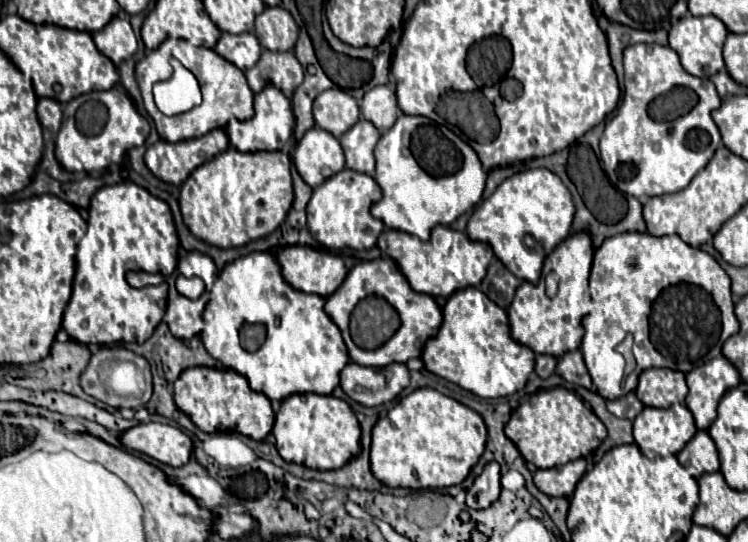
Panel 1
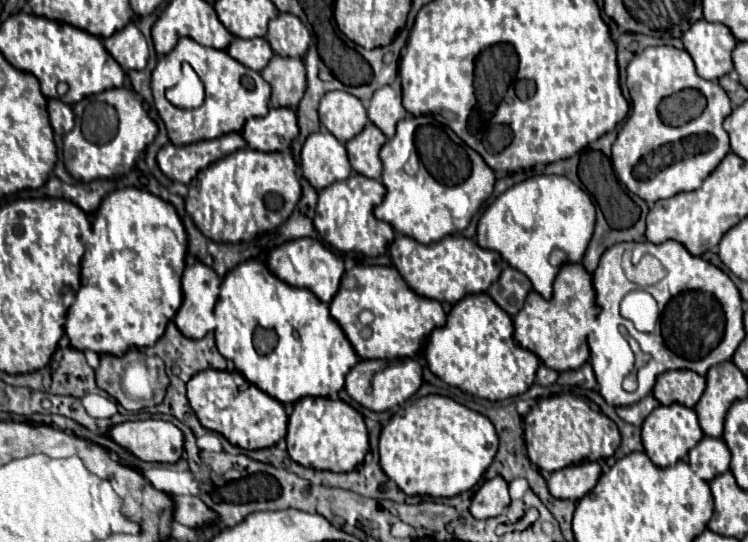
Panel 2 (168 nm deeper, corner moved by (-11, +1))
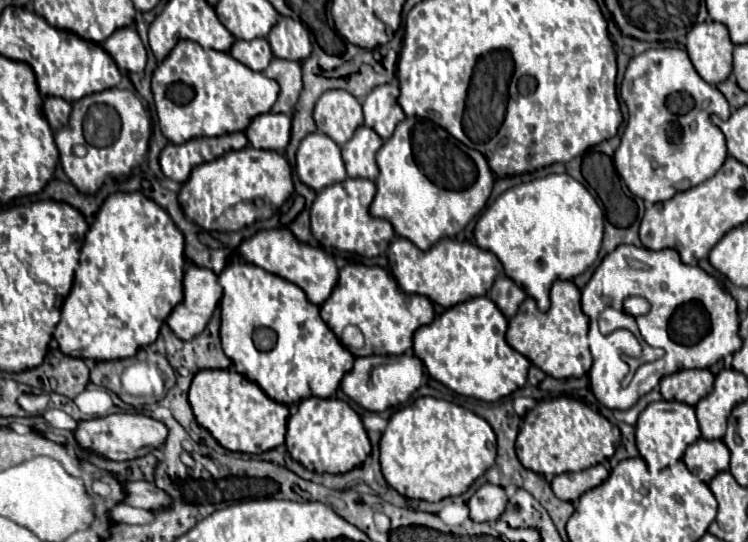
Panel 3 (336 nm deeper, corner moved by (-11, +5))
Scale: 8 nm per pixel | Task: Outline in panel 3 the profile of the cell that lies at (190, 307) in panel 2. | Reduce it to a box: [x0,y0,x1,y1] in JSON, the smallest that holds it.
[168,265,222,339]

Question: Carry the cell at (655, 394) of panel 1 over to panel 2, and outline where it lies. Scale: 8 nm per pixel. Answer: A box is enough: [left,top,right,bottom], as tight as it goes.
[652,371,706,407]

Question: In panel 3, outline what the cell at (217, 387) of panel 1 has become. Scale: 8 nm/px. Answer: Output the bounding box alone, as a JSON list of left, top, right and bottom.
[190,369,288,453]

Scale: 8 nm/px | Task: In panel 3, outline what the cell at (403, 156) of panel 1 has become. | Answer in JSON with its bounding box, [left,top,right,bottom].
[370,117,494,251]

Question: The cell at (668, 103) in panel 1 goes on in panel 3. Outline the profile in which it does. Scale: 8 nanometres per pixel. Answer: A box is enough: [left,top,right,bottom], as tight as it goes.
[614,49,730,203]

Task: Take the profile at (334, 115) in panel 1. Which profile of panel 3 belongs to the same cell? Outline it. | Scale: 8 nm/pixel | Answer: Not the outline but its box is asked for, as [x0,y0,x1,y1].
[314,89,364,145]

